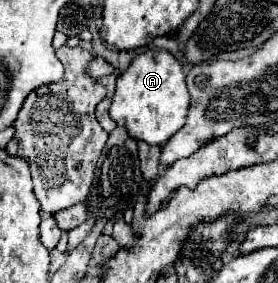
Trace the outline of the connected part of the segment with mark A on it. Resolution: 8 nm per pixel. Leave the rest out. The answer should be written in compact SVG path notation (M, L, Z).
M147 49L139 53L117 79L117 89L111 99L111 119L125 127L127 133L149 145L163 145L185 123L189 111L189 91L181 63L165 49Z

